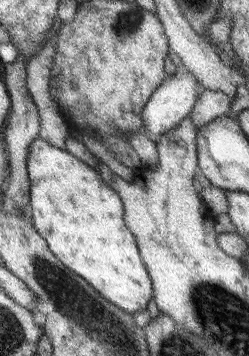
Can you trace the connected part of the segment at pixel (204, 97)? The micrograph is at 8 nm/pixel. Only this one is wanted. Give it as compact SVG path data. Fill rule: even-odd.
M204 86L199 87L195 107L192 108L191 118L197 125L206 125L222 115L229 115L233 98L220 90L211 90Z

